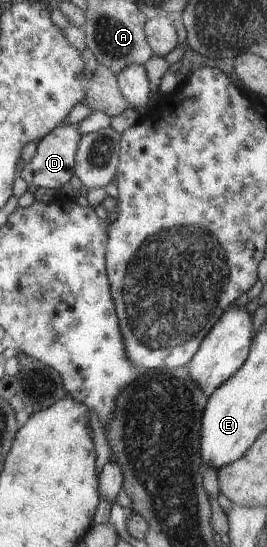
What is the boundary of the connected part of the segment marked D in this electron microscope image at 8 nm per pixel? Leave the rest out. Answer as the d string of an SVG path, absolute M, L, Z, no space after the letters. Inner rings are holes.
M78 124L58 125L53 128L38 141L34 158L24 163L21 176L32 186L55 188L60 193L63 186L75 175L75 156L80 138L82 134Z

